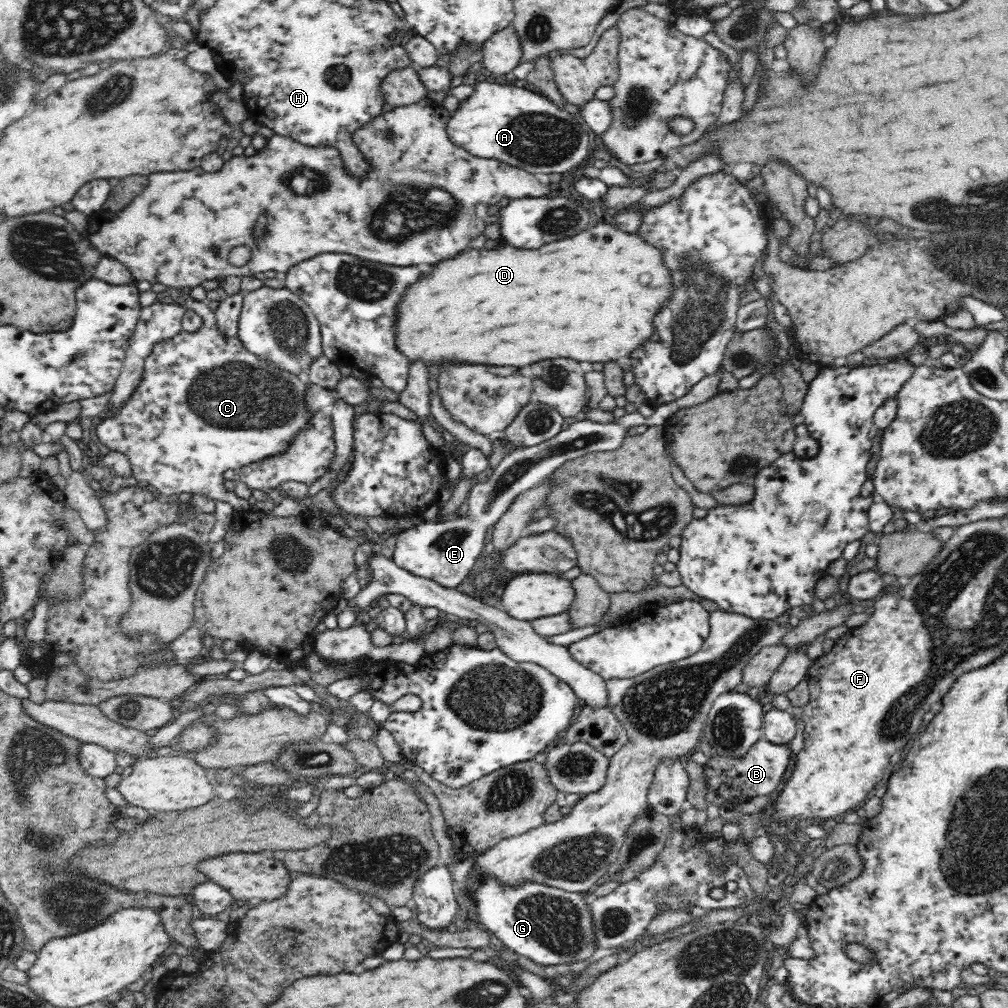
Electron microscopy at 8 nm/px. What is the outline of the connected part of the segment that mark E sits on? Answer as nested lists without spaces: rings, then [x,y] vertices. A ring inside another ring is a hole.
[[[720,368],[716,374],[702,378],[693,389],[683,397],[659,406],[650,418],[644,418],[637,412],[626,413],[624,416],[608,424],[600,424],[588,419],[575,421],[568,429],[561,430],[555,437],[549,438],[540,444],[526,447],[516,447],[516,450],[504,456],[487,482],[476,484],[467,500],[466,516],[456,520],[423,521],[410,530],[402,531],[396,539],[396,547],[392,560],[398,567],[402,567],[416,576],[435,580],[436,583],[447,588],[454,588],[470,575],[485,555],[484,546],[488,542],[490,530],[506,514],[508,507],[520,496],[522,492],[548,479],[554,471],[561,468],[566,462],[580,458],[594,452],[612,452],[618,450],[623,438],[627,437],[630,428],[640,424],[658,426],[666,424],[675,412],[700,403],[720,394],[718,385],[724,370]]]

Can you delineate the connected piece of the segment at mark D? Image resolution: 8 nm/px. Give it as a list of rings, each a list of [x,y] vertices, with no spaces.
[[[603,219],[595,226],[590,226],[576,236],[570,236],[566,240],[558,240],[552,244],[544,244],[538,250],[520,250],[514,246],[502,246],[496,250],[464,250],[456,258],[438,262],[432,272],[424,274],[416,284],[412,284],[406,294],[402,296],[402,302],[397,304],[395,312],[395,347],[410,358],[408,362],[424,362],[428,366],[432,364],[444,364],[444,362],[464,362],[464,364],[488,364],[488,366],[528,366],[540,360],[550,358],[574,358],[578,362],[608,362],[618,360],[622,356],[628,356],[632,350],[636,350],[652,332],[652,318],[662,308],[664,300],[670,296],[672,284],[670,274],[666,272],[666,266],[662,264],[662,256],[658,250],[654,250],[650,244],[640,240],[637,234],[622,232],[612,223]]]

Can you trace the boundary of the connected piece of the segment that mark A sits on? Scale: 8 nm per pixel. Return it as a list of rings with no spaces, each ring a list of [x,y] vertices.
[[[487,80],[480,81],[479,83],[475,84],[470,98],[460,102],[460,105],[460,108],[458,108],[449,118],[448,124],[446,124],[446,133],[448,133],[448,137],[450,137],[450,141],[452,141],[452,143],[466,149],[466,151],[472,153],[474,156],[485,159],[494,158],[506,164],[526,169],[526,171],[539,177],[546,177],[548,174],[554,174],[554,172],[570,176],[571,173],[578,168],[578,166],[582,167],[584,165],[586,158],[589,158],[591,154],[592,150],[590,148],[590,127],[586,125],[586,122],[582,121],[580,116],[570,114],[570,112],[564,110],[562,106],[556,105],[550,101],[548,97],[545,97],[541,93],[536,92],[531,87],[526,88],[518,87],[515,85],[504,85],[500,83],[488,82]]]

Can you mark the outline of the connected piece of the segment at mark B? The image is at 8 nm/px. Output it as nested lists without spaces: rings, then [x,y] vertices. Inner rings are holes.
[[[764,738],[756,742],[742,758],[714,753],[704,764],[708,790],[728,799],[732,804],[750,800],[754,796],[772,794],[782,784],[784,774],[790,766],[790,760],[792,760],[792,752],[789,744],[777,745]]]

